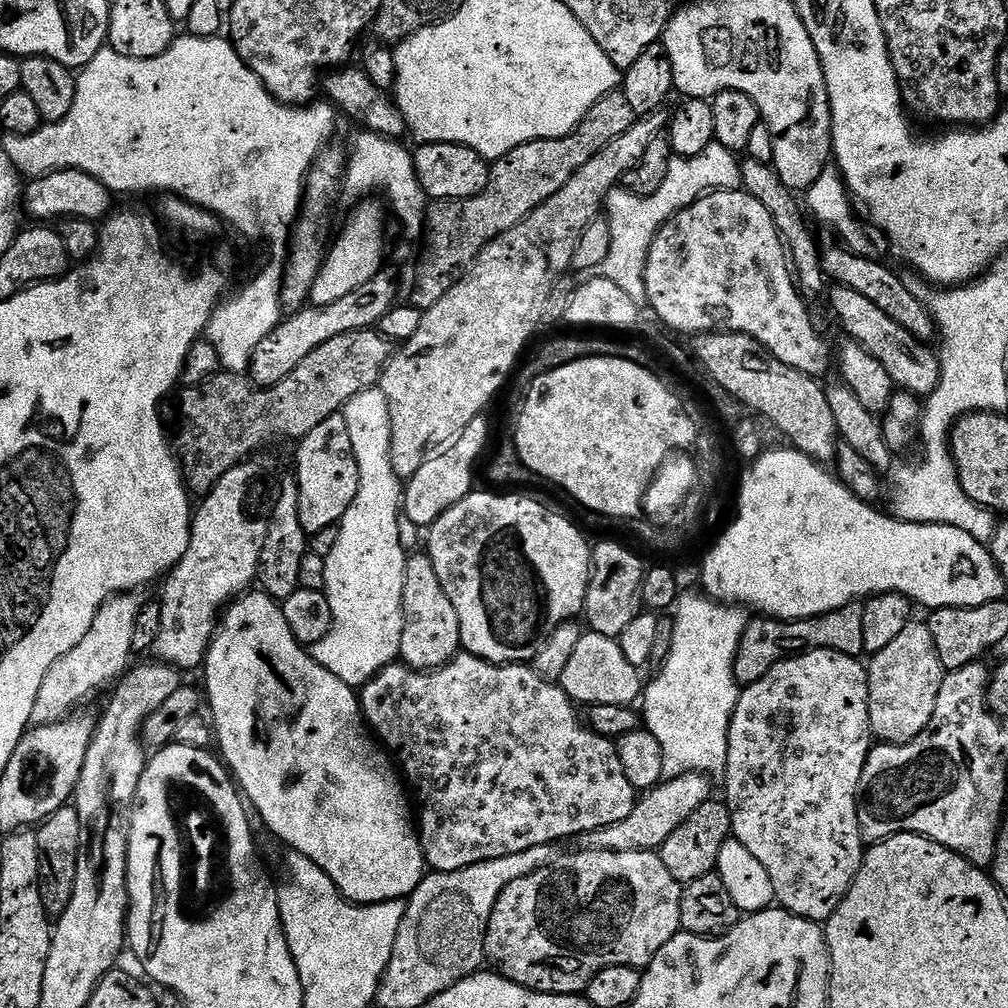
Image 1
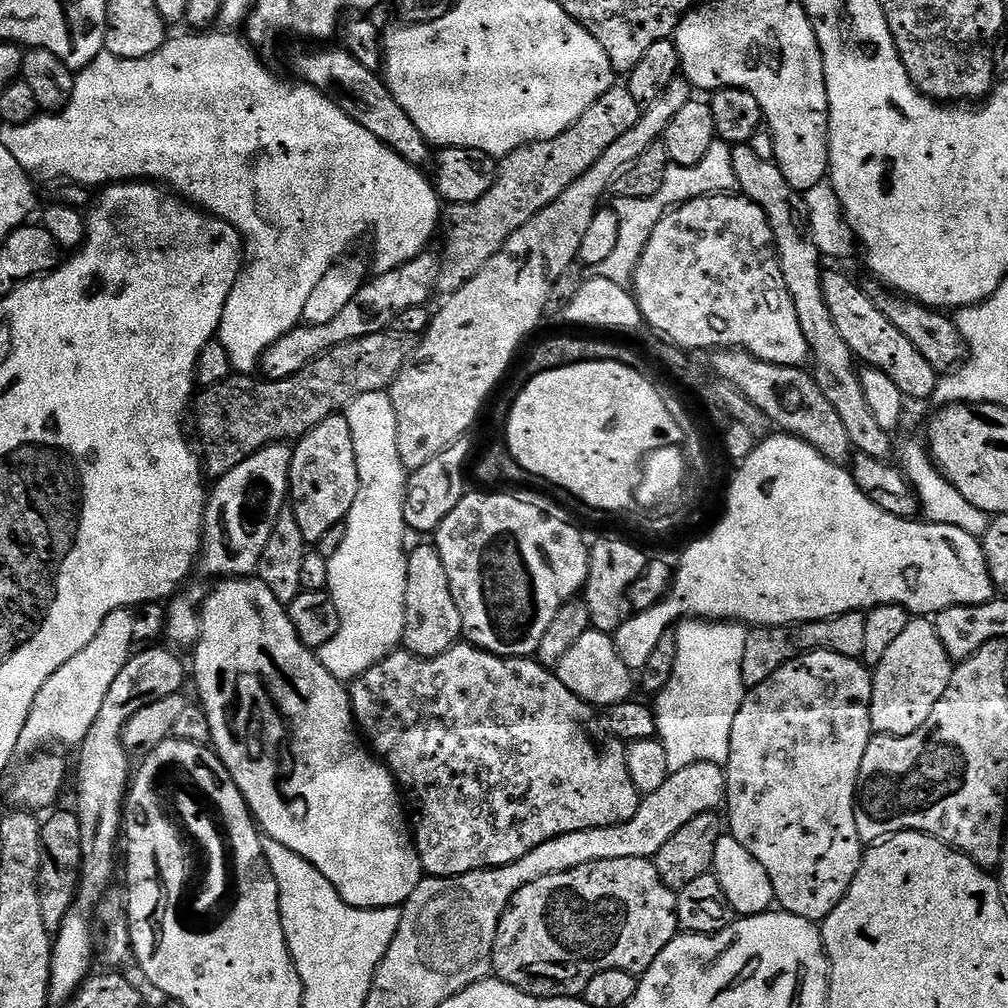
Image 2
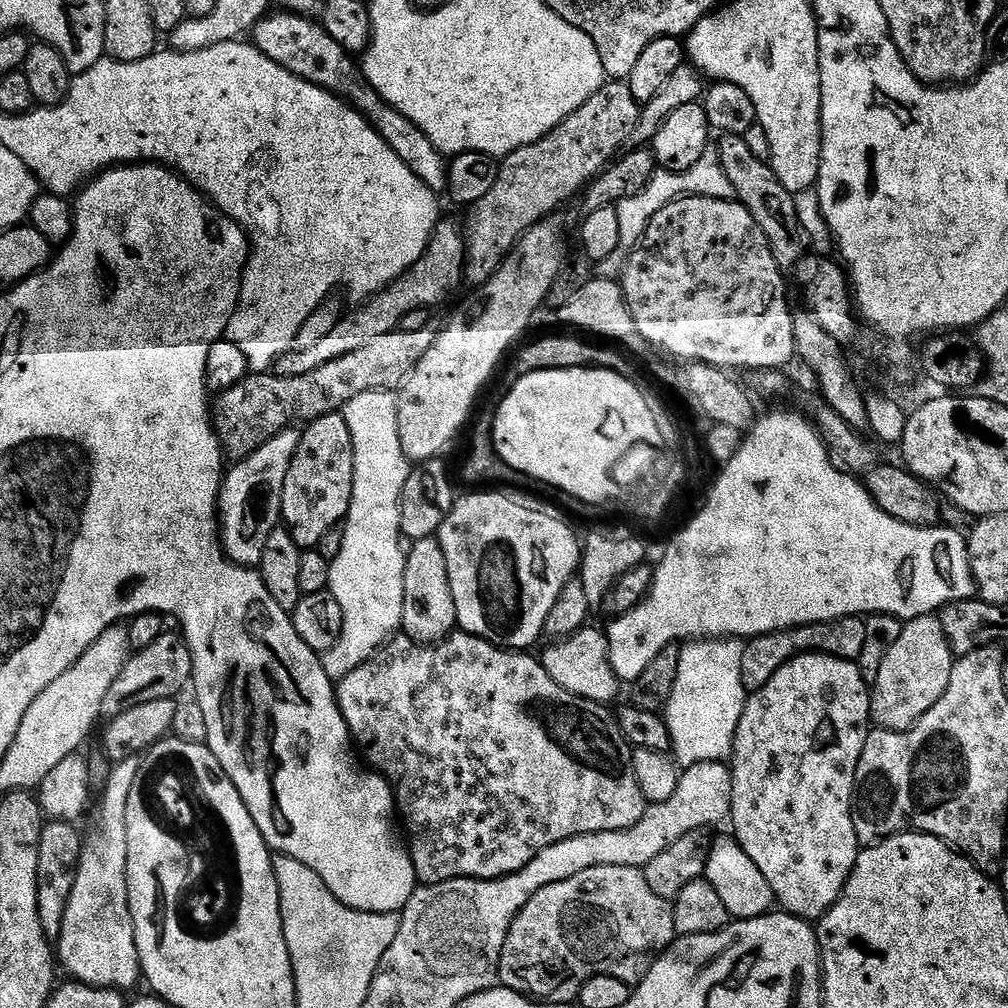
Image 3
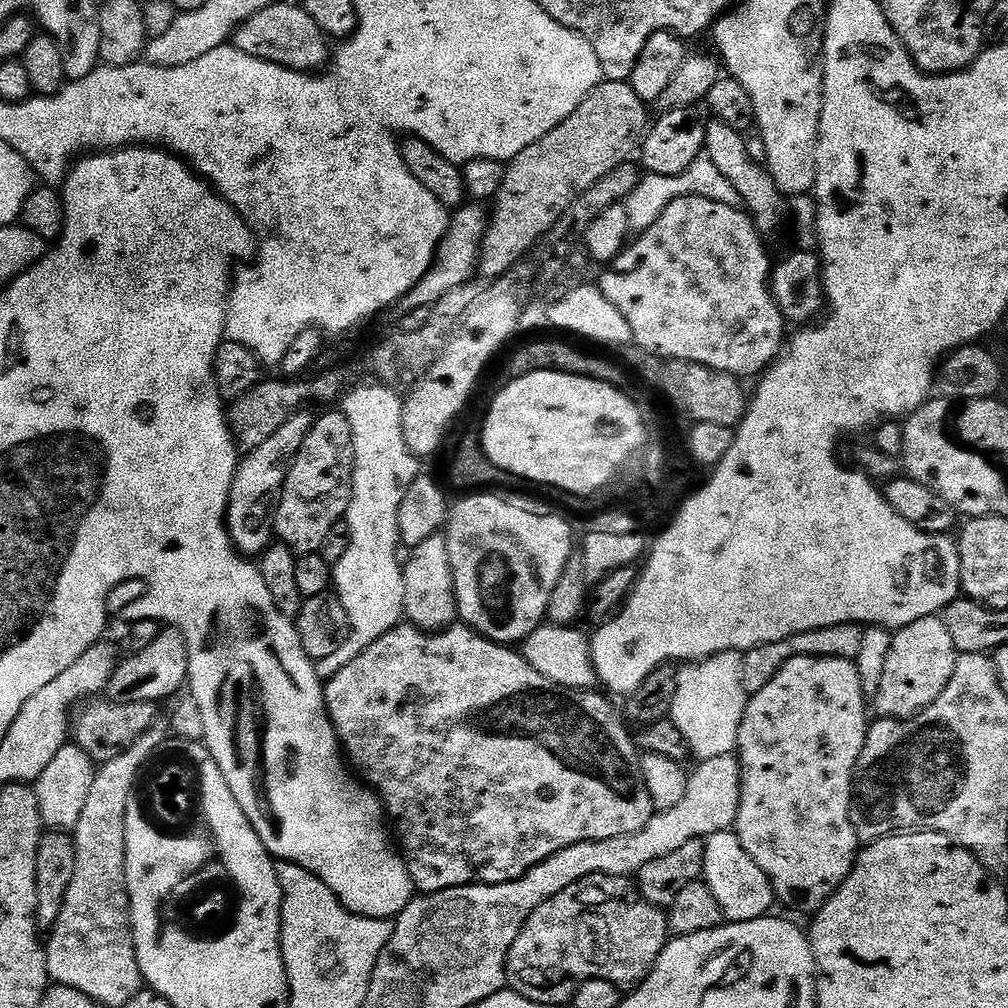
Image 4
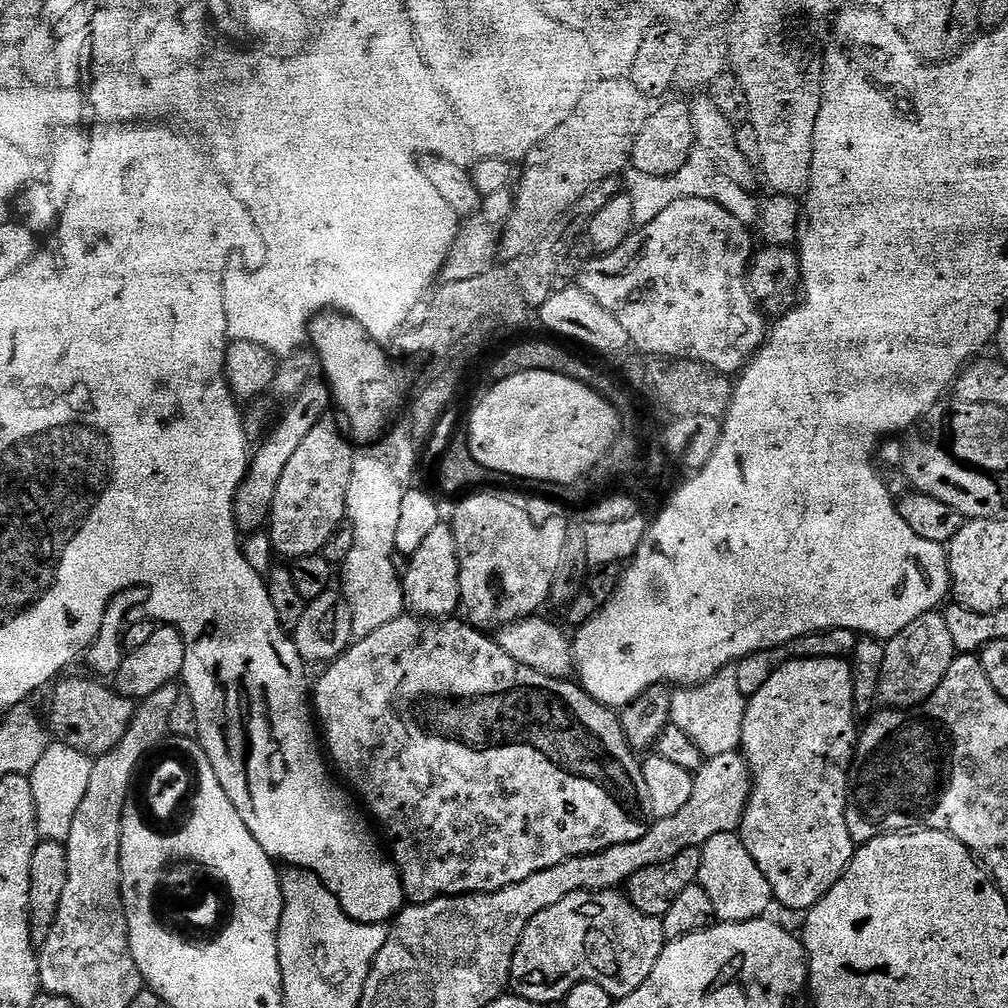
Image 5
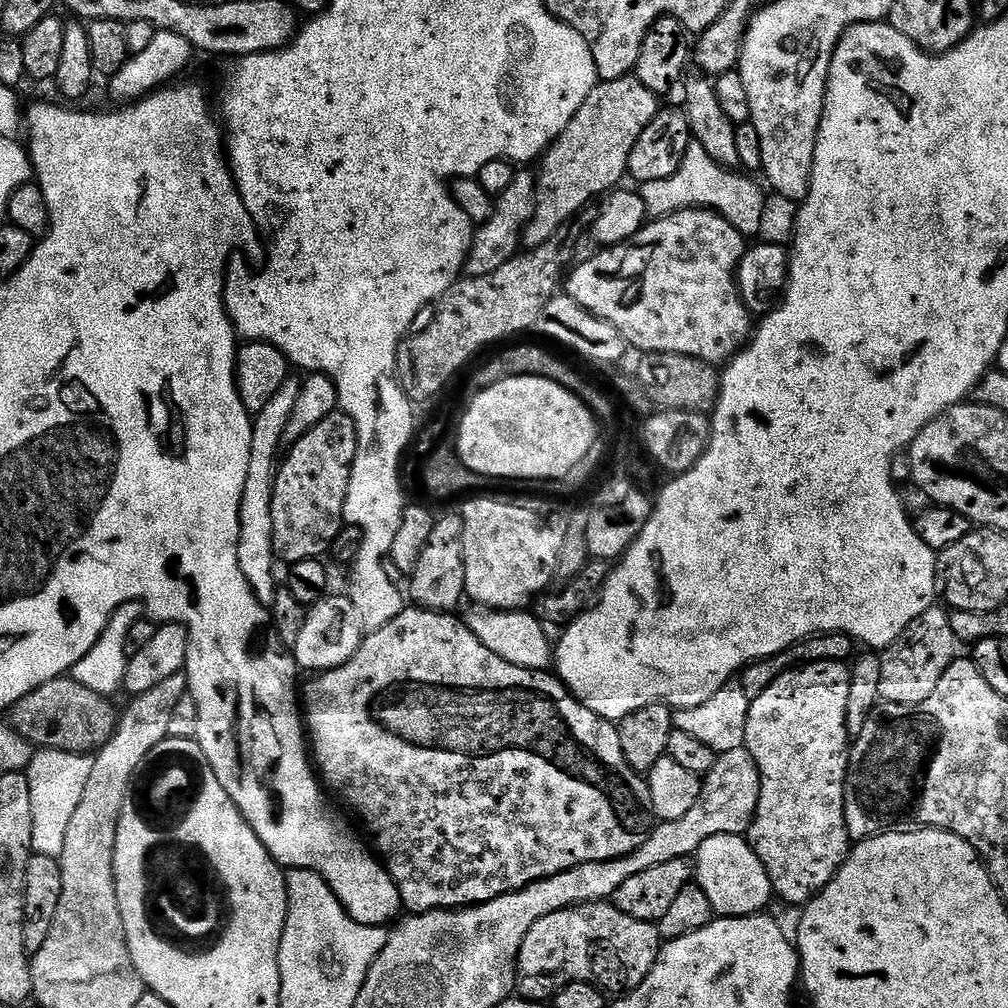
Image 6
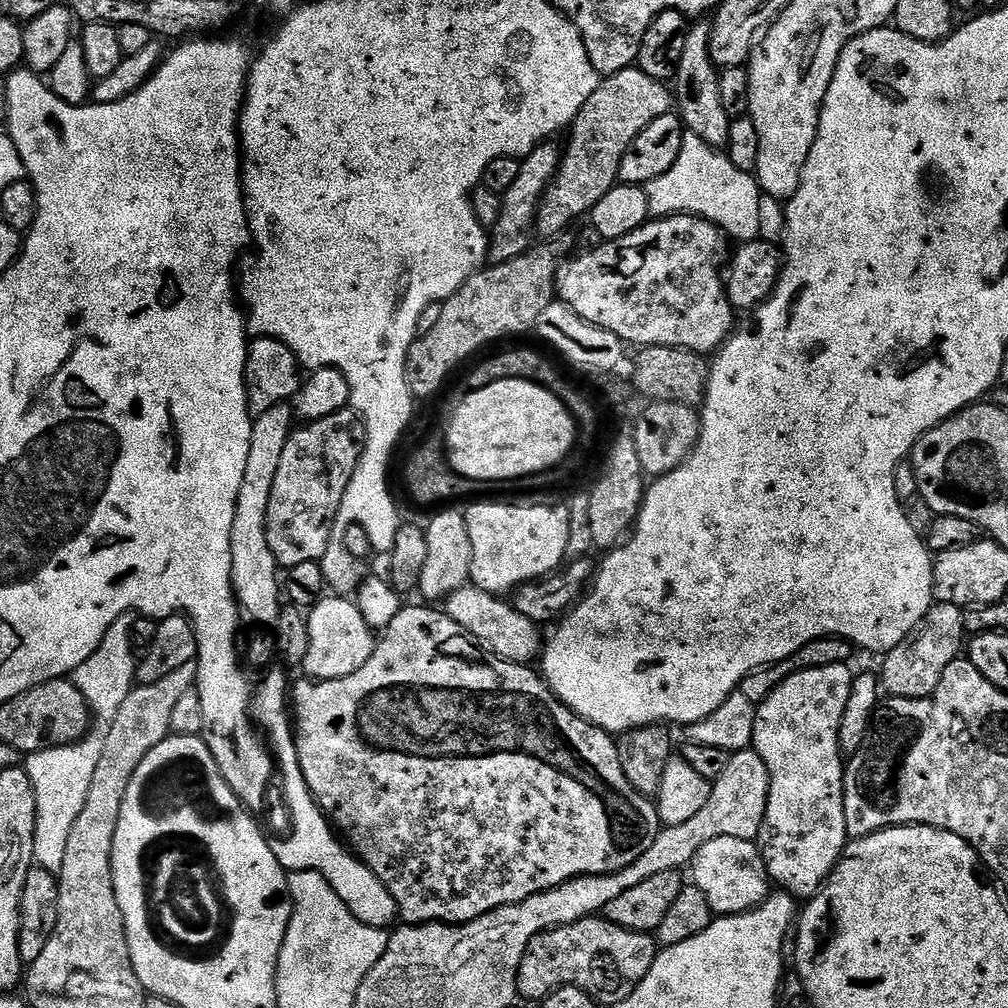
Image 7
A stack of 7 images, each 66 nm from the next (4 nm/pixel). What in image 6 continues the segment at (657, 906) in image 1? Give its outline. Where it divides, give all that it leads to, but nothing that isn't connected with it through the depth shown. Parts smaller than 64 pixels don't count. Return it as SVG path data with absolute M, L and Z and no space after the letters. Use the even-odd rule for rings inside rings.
M611 902L573 904L530 926L516 959L516 988L525 1000L551 1001L567 984L586 982L619 998L642 986L661 947L656 924L630 918Z

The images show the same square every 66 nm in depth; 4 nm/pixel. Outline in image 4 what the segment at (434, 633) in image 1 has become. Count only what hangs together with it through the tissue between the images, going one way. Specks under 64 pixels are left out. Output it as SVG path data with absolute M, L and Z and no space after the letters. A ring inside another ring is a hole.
M437 534L426 538L416 548L407 553L408 561L403 561L404 569L404 615L407 623L423 632L442 632L457 623L456 591L454 574L450 566L450 550L447 535Z

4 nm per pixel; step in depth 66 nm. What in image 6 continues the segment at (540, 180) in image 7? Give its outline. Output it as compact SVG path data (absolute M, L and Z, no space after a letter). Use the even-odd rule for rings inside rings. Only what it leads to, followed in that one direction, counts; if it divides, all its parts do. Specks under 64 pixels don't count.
M517 171L514 182L506 186L502 195L495 197L496 212L488 224L479 225L472 237L472 250L468 257L466 272L469 277L494 274L494 270L506 266L510 258L518 255L522 248L522 233L532 221L536 209L536 176L533 173Z

